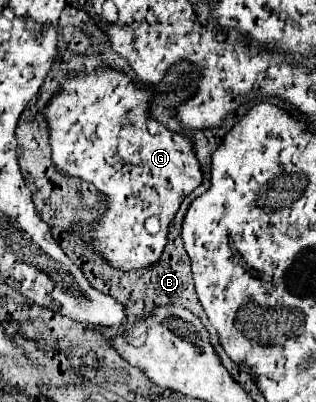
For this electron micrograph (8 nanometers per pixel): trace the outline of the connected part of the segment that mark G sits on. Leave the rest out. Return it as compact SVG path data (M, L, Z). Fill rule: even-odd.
M99 69L99 71L93 71L93 73L87 73L87 75L67 75L63 81L61 81L61 89L49 99L49 103L45 105L43 109L43 117L47 121L47 127L49 127L49 145L51 145L51 157L53 157L53 165L57 169L57 173L65 175L65 177L79 177L81 181L87 181L87 183L93 183L97 187L97 191L101 195L107 197L107 211L103 213L103 217L95 223L95 227L91 225L91 229L83 231L83 243L91 245L93 247L93 253L101 259L105 259L111 267L115 269L121 269L121 271L137 271L137 269L147 269L151 265L157 265L159 263L159 257L167 245L167 229L173 221L173 217L177 215L177 209L181 205L181 201L195 189L201 185L203 181L203 173L201 173L201 165L197 161L197 155L195 155L195 149L193 149L193 143L181 135L181 133L173 133L169 131L163 123L159 123L157 119L151 117L151 101L153 101L155 93L153 91L145 91L145 89L137 89L135 83L121 71L121 69ZM149 217L159 217L159 223L161 223L161 229L157 233L149 233L145 229L145 221Z

